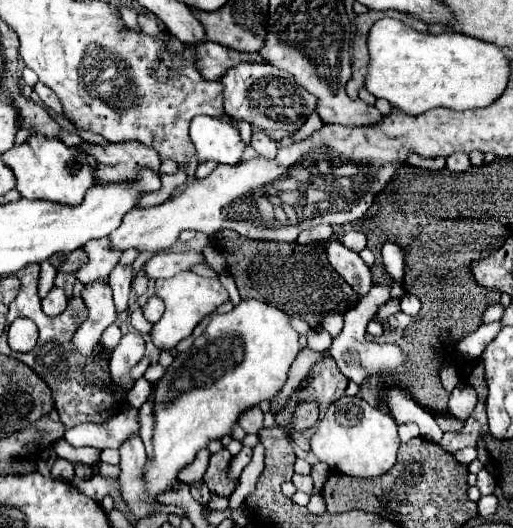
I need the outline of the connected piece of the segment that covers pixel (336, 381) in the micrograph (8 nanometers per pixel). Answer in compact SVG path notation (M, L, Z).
M327 356L319 362L315 362L311 372L307 374L307 378L301 382L301 386L289 398L289 404L285 404L283 410L275 414L275 422L279 426L287 426L295 406L299 402L305 402L307 398L315 398L319 408L325 412L325 408L329 408L335 400L339 400L343 396L343 392L347 388L347 382L349 380L339 372L333 358Z

